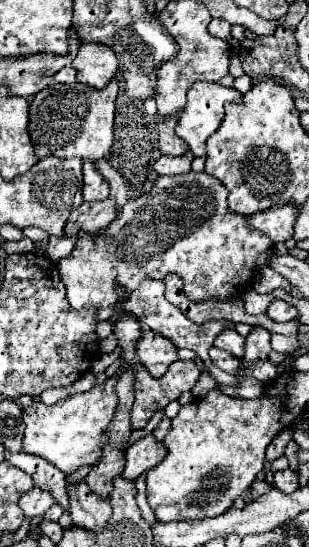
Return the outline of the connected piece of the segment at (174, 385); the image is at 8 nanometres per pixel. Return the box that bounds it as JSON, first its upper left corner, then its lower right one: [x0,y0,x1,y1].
[130,361,200,429]

